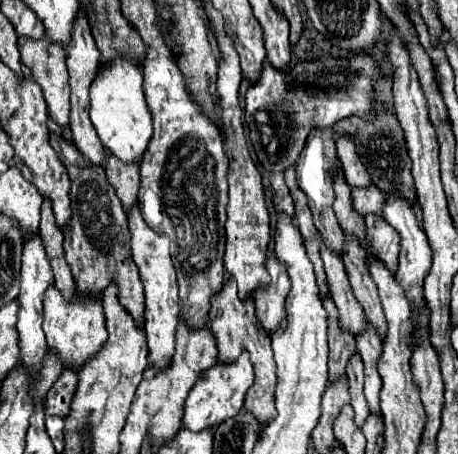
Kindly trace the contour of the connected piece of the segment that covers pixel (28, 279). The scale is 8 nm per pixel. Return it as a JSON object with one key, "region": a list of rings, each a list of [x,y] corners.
{"region":[[[33,234],[27,238],[25,248],[23,248],[23,266],[21,266],[21,290],[19,290],[19,300],[21,300],[21,310],[19,310],[19,346],[21,346],[21,364],[31,368],[31,372],[41,364],[43,354],[47,350],[45,334],[43,334],[43,292],[47,286],[53,282],[51,278],[51,264],[47,262],[47,252],[43,250],[43,242],[39,234]]]}

